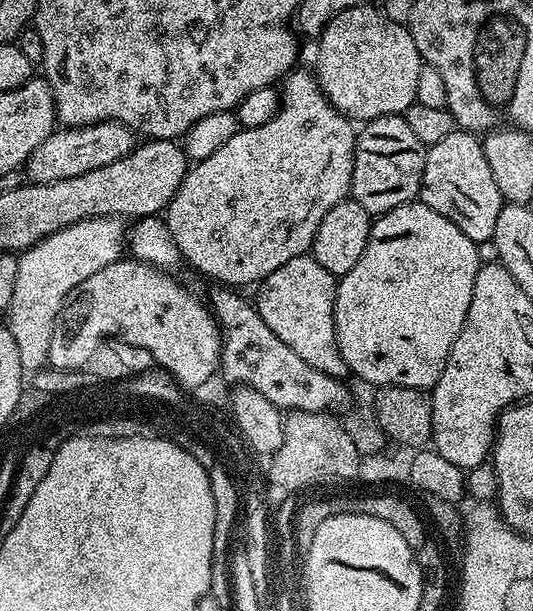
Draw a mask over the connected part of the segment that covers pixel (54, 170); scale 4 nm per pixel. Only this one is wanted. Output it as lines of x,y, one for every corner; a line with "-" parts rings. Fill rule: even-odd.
106,120
100,124
86,124
80,128
56,127
55,131
29,154
25,165
27,179
32,184
65,182
65,178
77,178
89,170
109,166
117,158
125,158
137,146
136,133
117,120

